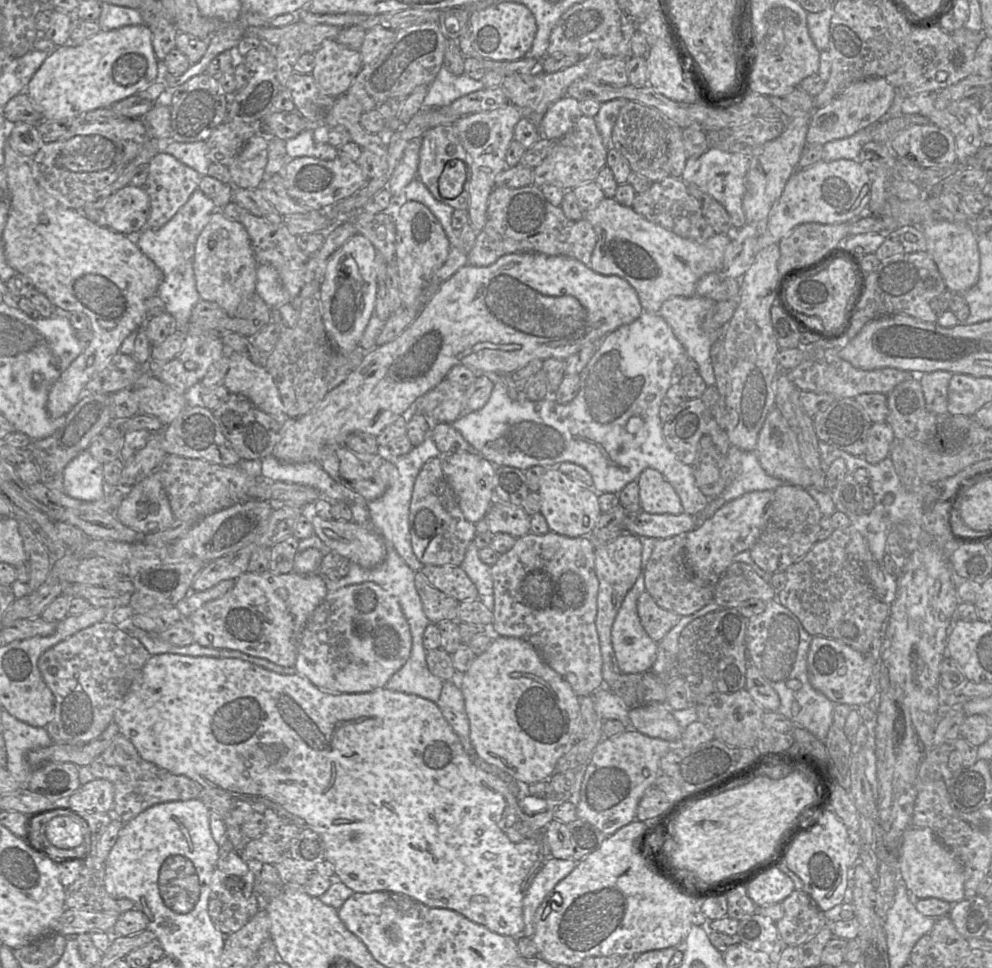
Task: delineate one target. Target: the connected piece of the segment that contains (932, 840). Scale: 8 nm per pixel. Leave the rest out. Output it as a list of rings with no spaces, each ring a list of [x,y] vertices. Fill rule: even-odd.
[[[909,827],[896,854],[897,869],[909,895],[917,899],[938,898],[955,904],[965,898],[963,868],[954,853],[929,828]]]

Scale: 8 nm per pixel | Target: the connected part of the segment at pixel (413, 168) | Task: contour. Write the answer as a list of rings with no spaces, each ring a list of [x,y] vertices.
[[[422,137],[409,141],[401,160],[391,174],[386,189],[396,198],[396,201],[406,200],[403,196],[404,188],[412,180],[417,179],[421,144]]]

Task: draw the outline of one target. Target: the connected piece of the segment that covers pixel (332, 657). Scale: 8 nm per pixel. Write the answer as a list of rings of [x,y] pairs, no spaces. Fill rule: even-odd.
[[[374,582],[329,592],[308,620],[298,646],[297,674],[315,686],[343,693],[365,693],[385,688],[389,679],[408,661],[412,650],[409,624],[397,599]]]

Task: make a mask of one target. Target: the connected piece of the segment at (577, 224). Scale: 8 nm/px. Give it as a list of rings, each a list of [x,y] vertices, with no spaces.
[[[495,187],[488,198],[486,224],[477,234],[467,260],[472,266],[486,267],[507,254],[537,253],[571,257],[589,266],[596,241],[595,230],[589,221],[585,218],[579,221],[568,219],[562,209],[552,205],[538,187]]]

